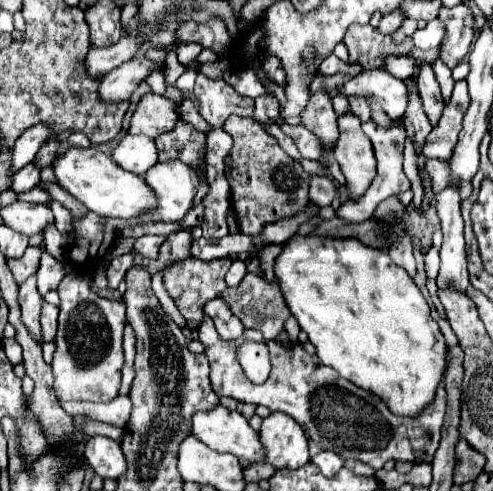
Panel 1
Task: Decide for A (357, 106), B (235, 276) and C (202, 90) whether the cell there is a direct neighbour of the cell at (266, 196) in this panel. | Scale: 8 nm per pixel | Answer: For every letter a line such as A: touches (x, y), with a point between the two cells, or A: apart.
A: apart
B: apart
C: touches (236, 115)

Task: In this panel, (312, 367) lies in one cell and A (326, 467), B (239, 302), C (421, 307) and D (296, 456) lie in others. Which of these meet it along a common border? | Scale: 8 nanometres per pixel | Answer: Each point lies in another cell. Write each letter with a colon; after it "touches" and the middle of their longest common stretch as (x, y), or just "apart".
A: touches (335, 452)
B: touches (258, 331)
C: touches (375, 393)
D: touches (294, 421)

